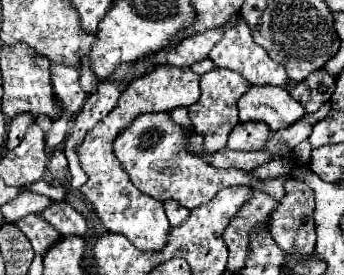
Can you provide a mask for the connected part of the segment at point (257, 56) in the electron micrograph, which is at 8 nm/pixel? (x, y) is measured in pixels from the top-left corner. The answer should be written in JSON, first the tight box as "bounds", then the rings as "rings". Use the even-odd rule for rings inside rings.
{"bounds":[210,19,288,87],"rings":[[[242,19],[234,27],[224,29],[224,37],[222,37],[222,41],[218,41],[218,45],[214,45],[210,59],[216,63],[216,67],[224,67],[224,69],[240,73],[252,85],[258,85],[258,87],[262,87],[262,85],[286,87],[288,85],[286,69],[280,63],[276,63],[274,59],[270,59],[270,55],[260,45],[254,43],[252,33],[250,33],[250,29],[246,29],[246,21],[242,21]]]}

